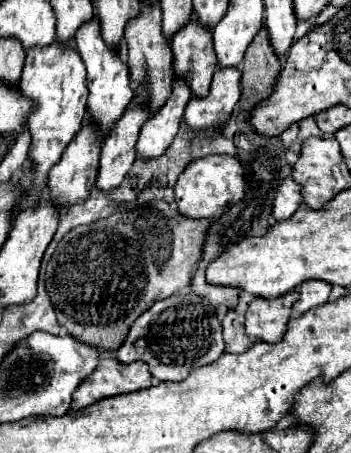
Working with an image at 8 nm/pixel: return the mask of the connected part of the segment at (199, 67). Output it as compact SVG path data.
M190 17L188 25L172 37L174 69L182 75L194 97L208 95L212 75L216 71L216 53L212 53L212 33L196 25L196 17Z

